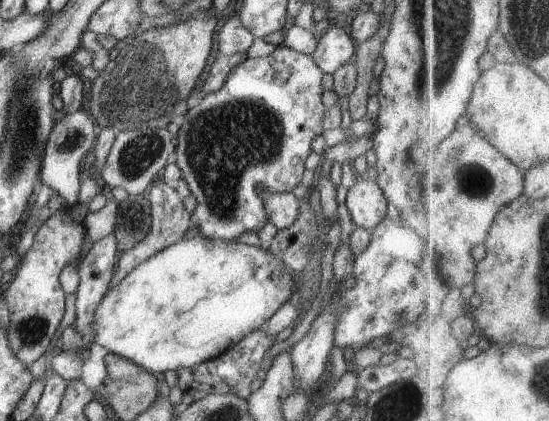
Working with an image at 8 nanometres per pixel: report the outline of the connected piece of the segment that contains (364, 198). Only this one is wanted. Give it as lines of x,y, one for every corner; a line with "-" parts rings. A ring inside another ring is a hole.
366,177
355,180
345,204
352,222
365,230
373,230
386,216
387,202
380,186

